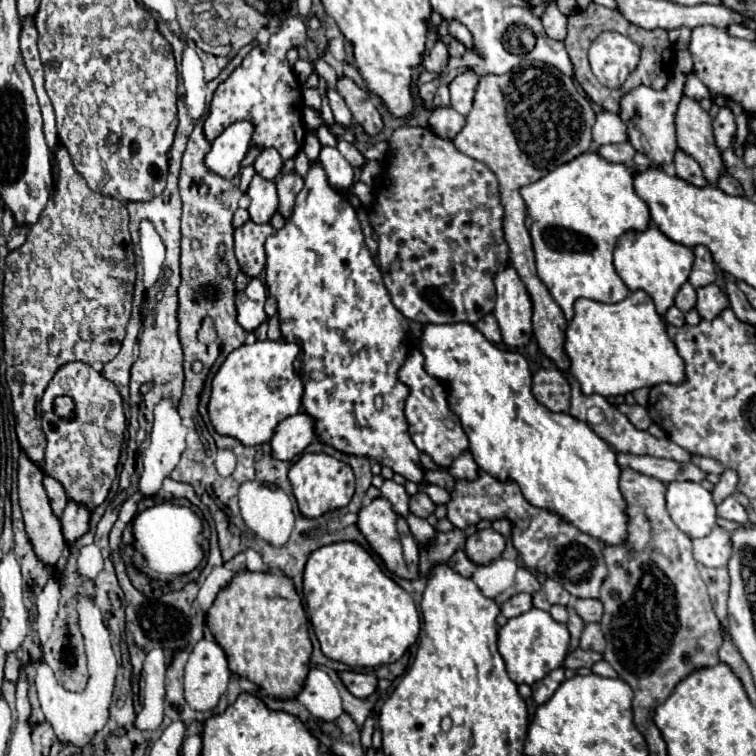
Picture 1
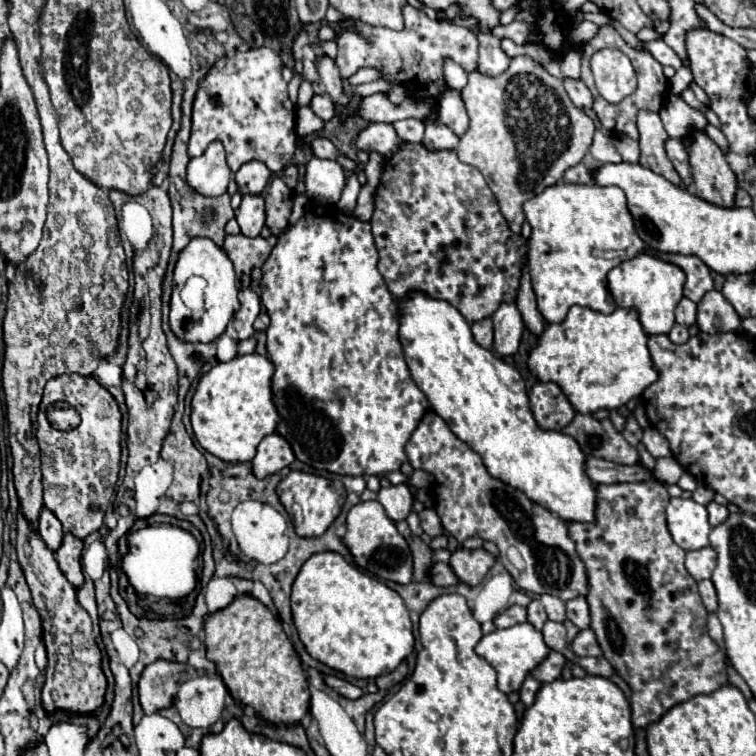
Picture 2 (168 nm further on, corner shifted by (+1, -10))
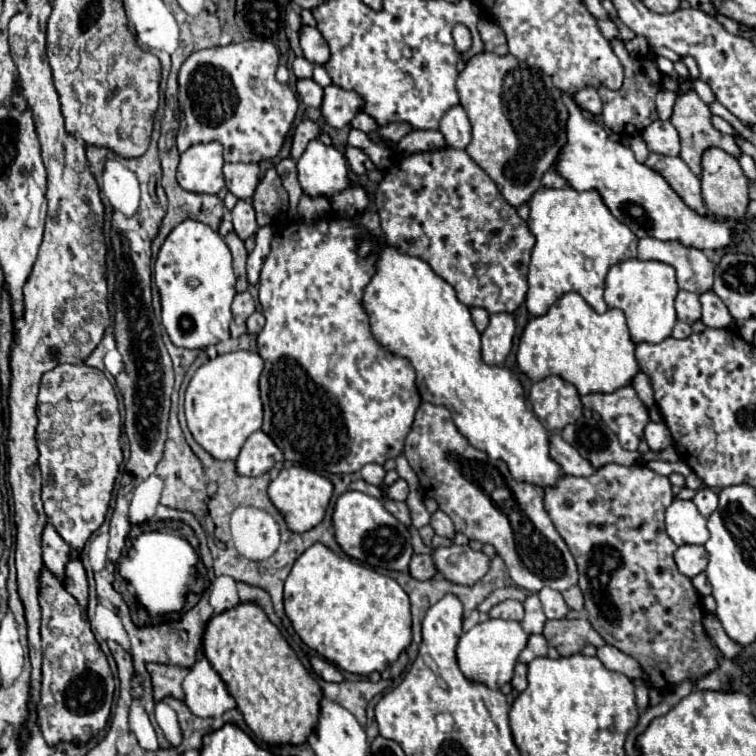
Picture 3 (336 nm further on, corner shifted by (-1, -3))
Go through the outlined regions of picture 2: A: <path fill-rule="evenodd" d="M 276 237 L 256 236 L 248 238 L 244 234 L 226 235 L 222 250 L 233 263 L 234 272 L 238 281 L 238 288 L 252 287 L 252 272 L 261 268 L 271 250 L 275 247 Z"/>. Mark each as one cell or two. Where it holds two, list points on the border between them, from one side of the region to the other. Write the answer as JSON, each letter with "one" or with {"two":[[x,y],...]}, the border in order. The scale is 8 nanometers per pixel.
{"A":"one"}

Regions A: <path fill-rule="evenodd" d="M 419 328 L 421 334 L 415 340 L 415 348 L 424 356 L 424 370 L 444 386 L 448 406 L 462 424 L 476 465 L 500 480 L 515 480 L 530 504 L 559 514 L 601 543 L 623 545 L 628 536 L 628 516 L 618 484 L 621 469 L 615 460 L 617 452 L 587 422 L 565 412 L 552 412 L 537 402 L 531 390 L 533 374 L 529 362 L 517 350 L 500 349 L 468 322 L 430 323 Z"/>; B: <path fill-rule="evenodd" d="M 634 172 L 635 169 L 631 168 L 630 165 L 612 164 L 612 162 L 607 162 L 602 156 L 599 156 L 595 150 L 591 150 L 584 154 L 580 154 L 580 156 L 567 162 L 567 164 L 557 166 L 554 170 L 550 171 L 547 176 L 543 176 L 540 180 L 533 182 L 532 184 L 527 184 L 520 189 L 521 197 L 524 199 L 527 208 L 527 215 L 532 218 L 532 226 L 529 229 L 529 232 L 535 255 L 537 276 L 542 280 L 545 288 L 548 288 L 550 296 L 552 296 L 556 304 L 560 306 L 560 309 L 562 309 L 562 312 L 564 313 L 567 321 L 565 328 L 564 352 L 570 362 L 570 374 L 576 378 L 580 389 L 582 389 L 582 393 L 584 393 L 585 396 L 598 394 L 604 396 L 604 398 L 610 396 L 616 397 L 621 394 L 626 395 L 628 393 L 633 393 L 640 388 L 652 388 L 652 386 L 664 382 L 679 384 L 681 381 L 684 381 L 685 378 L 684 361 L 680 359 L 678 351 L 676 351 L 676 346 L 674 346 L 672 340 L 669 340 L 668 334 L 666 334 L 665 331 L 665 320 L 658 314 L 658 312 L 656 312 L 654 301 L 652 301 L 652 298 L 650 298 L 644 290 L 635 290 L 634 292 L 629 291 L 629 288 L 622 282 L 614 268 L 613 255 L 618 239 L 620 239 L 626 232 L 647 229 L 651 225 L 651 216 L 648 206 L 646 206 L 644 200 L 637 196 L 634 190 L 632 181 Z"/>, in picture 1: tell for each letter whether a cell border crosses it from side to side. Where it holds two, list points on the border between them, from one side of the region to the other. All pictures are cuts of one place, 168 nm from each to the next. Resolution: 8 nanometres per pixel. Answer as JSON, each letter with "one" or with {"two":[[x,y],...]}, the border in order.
{"A":"one","B":{"two":[[630,291],[628,295],[614,303],[580,297],[572,306],[573,316],[567,321]]}}

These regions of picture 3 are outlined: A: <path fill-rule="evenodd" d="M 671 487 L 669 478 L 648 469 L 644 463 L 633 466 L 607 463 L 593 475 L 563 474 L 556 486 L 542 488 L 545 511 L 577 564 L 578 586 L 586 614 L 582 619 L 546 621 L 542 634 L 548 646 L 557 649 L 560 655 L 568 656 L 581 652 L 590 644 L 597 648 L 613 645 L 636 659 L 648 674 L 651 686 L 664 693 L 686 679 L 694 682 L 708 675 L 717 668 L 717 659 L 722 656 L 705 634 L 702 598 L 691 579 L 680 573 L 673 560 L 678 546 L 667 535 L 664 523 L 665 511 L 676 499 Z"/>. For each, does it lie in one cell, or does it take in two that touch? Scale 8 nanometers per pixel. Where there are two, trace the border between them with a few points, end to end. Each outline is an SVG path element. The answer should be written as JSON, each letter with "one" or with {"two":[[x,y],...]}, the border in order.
{"A":{"two":[[586,617],[592,628],[606,643]]}}

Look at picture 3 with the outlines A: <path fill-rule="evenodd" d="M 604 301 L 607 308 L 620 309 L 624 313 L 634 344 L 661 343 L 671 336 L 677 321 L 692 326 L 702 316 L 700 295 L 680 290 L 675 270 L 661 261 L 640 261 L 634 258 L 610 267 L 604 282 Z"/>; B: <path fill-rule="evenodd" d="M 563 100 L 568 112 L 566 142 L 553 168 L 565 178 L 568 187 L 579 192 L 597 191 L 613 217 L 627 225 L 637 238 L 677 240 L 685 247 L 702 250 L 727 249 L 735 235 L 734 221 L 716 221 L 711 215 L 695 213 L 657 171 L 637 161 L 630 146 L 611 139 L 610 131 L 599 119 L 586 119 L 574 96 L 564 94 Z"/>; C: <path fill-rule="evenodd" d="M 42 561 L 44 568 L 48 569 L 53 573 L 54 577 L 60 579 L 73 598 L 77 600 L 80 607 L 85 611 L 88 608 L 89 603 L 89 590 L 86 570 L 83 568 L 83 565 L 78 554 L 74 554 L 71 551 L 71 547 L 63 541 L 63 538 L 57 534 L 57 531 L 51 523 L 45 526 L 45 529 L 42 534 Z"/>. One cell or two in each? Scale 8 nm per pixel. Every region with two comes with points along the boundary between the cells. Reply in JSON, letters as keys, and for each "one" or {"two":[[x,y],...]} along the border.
{"A":{"two":[[680,290],[675,295],[673,304],[678,320]]},"B":"one","C":{"two":[[73,553],[65,564],[62,581]]}}

